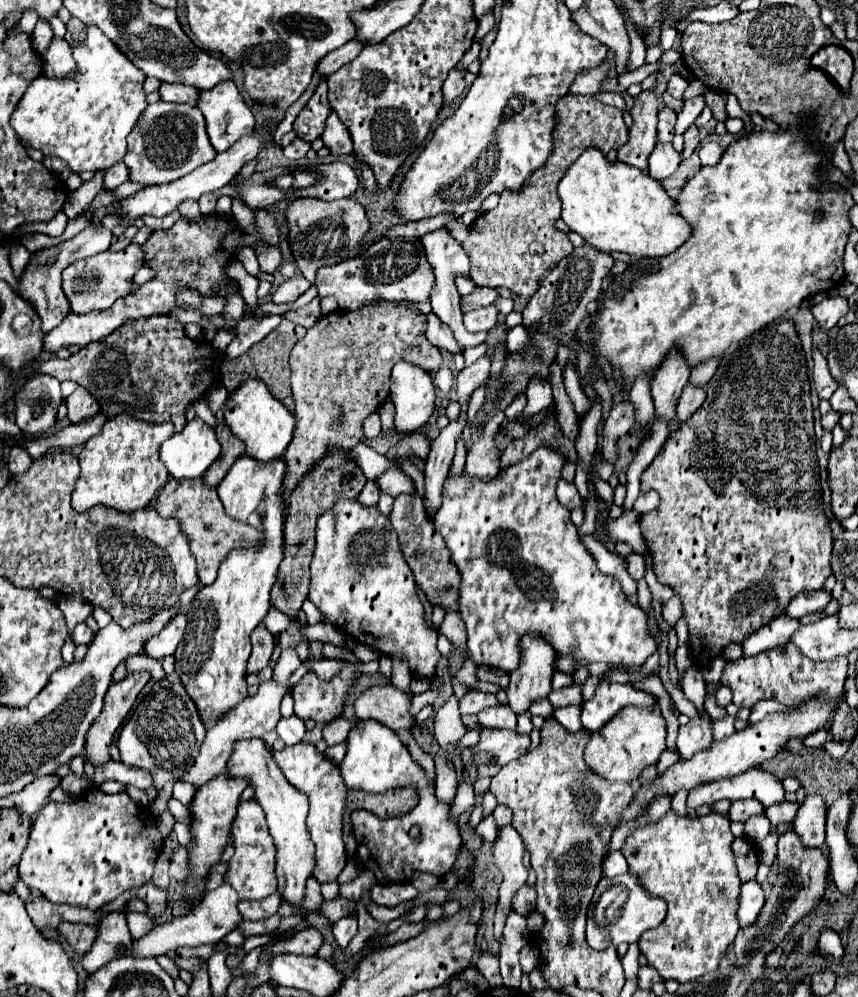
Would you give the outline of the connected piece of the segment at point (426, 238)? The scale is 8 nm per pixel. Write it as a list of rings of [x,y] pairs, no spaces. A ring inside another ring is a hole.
[[[440,228],[440,230],[434,230],[434,232],[428,232],[424,236],[420,236],[420,242],[424,246],[424,252],[426,252],[426,258],[434,270],[434,276],[436,276],[436,286],[432,290],[432,298],[430,298],[430,304],[432,304],[432,312],[444,322],[448,324],[452,330],[454,330],[454,338],[458,342],[460,348],[470,348],[470,346],[476,346],[476,344],[482,344],[488,334],[486,332],[468,332],[462,324],[462,314],[460,314],[460,294],[458,294],[458,288],[456,288],[456,278],[458,276],[468,276],[470,272],[470,258],[468,254],[464,252],[462,244],[450,234],[450,230],[446,228]]]

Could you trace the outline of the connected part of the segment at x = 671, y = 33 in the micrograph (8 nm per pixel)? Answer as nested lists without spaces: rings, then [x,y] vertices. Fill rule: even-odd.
[[[664,28],[662,30],[662,36],[660,36],[660,48],[662,48],[662,52],[668,52],[672,48],[674,38],[676,38],[676,28]]]

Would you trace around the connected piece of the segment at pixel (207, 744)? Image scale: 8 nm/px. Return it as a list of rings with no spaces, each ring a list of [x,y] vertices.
[[[282,652],[276,666],[274,666],[274,676],[272,680],[260,684],[258,692],[254,696],[248,696],[248,700],[242,700],[236,708],[232,708],[228,714],[224,714],[222,720],[218,720],[206,734],[202,746],[200,746],[200,754],[194,762],[194,766],[188,770],[188,774],[184,774],[184,782],[190,782],[194,786],[202,786],[208,780],[216,778],[218,774],[222,774],[226,770],[226,762],[232,754],[232,744],[236,740],[246,740],[246,738],[262,738],[264,734],[272,732],[276,728],[276,722],[282,718],[280,714],[280,702],[284,698],[284,694],[288,692],[288,678],[292,676],[292,672],[302,664],[302,660],[298,658],[296,652]]]

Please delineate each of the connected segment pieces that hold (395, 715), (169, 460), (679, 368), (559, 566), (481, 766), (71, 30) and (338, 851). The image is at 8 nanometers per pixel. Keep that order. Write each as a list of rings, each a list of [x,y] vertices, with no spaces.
[[[392,684],[370,686],[356,700],[354,710],[360,720],[374,718],[394,732],[408,730],[414,724],[414,718],[408,718],[410,696],[396,690]]]
[[[200,418],[186,422],[182,432],[172,434],[160,446],[160,460],[174,478],[198,478],[218,458],[220,444],[214,428]]]
[[[672,352],[668,354],[666,362],[656,370],[652,380],[652,398],[656,406],[656,416],[670,422],[676,418],[676,406],[680,400],[680,394],[688,382],[690,368],[680,358],[680,354]]]
[[[538,448],[490,482],[458,476],[444,484],[444,500],[434,526],[450,548],[460,572],[460,614],[466,622],[468,652],[478,666],[514,672],[522,658],[520,638],[524,634],[540,634],[550,642],[556,652],[554,670],[568,674],[574,674],[578,664],[592,662],[642,666],[656,648],[646,632],[644,610],[628,602],[614,576],[606,576],[596,568],[596,560],[578,540],[578,528],[570,520],[570,510],[558,502],[556,482],[562,466],[564,458],[558,452]]]
[[[480,730],[480,740],[472,750],[472,764],[478,770],[478,778],[492,778],[500,768],[516,758],[520,758],[530,746],[530,736],[520,736],[512,730]]]
[[[72,18],[66,28],[68,32],[64,38],[70,44],[72,56],[78,64],[76,74],[64,80],[58,78],[52,80],[44,76],[36,78],[36,82],[28,86],[16,110],[12,112],[10,126],[24,146],[36,148],[44,156],[56,156],[64,160],[70,166],[70,170],[76,174],[106,170],[124,158],[126,136],[136,126],[138,116],[148,106],[146,94],[142,92],[142,82],[146,76],[136,66],[132,66],[132,62],[128,62],[128,58],[124,58],[124,54],[120,54],[120,50],[116,50],[116,46],[112,46],[112,42],[104,38],[104,34],[100,34],[100,30],[92,26],[84,26],[78,18]]]
[[[300,742],[284,750],[272,750],[280,770],[284,772],[286,780],[304,792],[310,798],[310,816],[308,816],[308,830],[312,836],[312,842],[316,844],[316,870],[314,876],[320,882],[332,882],[340,876],[342,868],[346,866],[346,852],[342,842],[342,830],[344,830],[344,814],[346,814],[346,784],[340,778],[340,770],[336,764],[332,764],[324,754],[316,750],[314,744]]]

